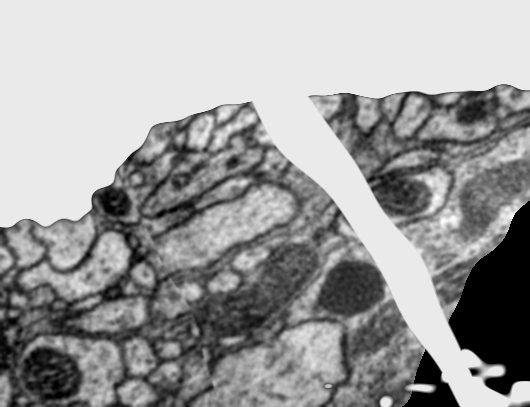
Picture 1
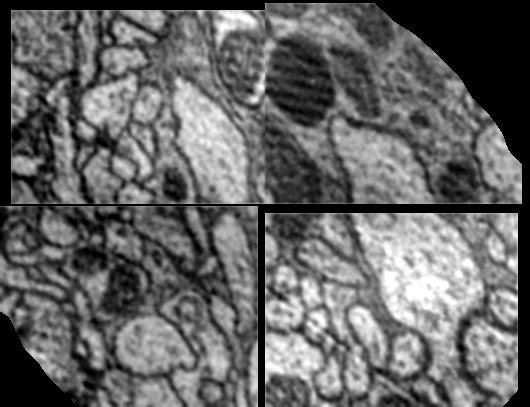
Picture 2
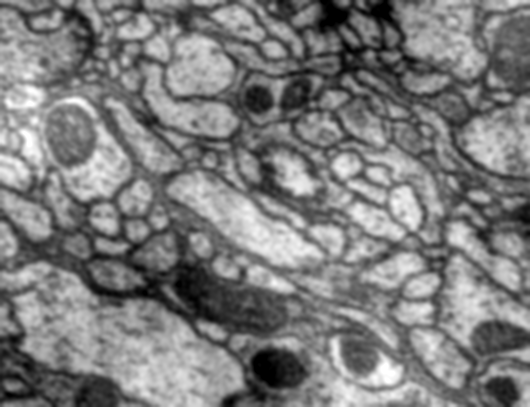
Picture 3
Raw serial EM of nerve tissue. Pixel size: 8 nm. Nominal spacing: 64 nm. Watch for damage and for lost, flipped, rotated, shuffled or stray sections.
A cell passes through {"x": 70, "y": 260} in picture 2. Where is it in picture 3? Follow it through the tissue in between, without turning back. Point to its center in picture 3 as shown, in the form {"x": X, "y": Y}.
{"x": 264, "y": 99}

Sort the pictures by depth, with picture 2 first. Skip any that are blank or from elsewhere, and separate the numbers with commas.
2, 1, 3

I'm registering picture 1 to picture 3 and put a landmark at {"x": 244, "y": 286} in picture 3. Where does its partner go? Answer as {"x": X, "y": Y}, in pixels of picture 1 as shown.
{"x": 260, "y": 272}

